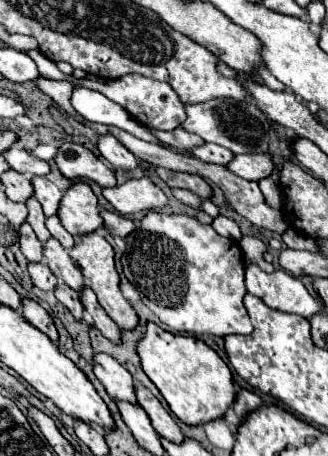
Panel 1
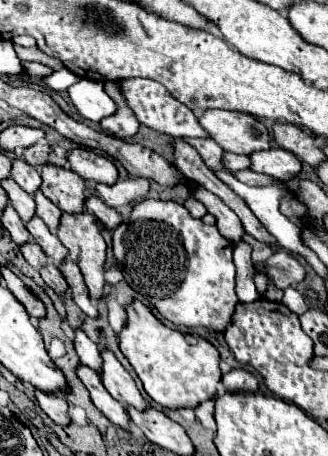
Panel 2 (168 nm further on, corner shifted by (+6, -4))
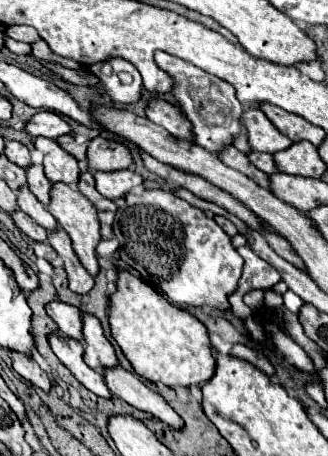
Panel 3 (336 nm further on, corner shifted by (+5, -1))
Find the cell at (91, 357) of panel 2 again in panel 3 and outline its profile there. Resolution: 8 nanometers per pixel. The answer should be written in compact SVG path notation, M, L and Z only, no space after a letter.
M50 301L46 303L46 313L54 319L54 323L58 325L58 329L76 339L76 341L82 341L82 317L80 317L80 309L78 307L72 307L64 301Z

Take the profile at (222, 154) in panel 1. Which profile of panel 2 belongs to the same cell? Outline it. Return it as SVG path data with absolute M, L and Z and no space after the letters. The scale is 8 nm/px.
M225 152L225 154L223 154L223 162L225 162L225 168L229 168L229 170L249 168L249 158L247 158L247 156L231 154L231 152Z

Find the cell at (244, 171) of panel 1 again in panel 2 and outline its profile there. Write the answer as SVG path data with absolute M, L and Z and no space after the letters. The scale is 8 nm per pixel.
M281 148L253 152L249 156L249 160L251 160L249 170L273 176L273 178L277 178L281 182L291 180L301 170L301 162L291 152L281 150Z

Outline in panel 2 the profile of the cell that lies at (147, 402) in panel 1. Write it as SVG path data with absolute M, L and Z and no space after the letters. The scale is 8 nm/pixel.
M103 350L103 372L101 372L101 382L107 388L107 392L121 402L125 408L133 406L137 410L147 408L145 398L141 396L141 392L135 386L135 380L131 378L131 374L121 366L121 362L113 356L113 352Z

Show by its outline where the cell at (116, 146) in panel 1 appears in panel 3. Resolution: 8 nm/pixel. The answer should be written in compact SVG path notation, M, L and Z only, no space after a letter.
M106 59L102 63L94 63L88 67L94 75L100 77L102 87L110 93L114 105L132 103L140 99L142 77L138 69L126 59Z

